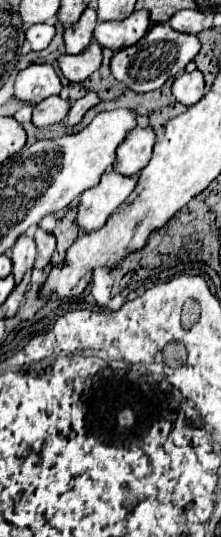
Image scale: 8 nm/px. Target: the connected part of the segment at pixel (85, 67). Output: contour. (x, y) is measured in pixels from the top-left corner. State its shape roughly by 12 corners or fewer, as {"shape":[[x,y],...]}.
{"shape":[[92,40],[80,54],[58,58],[72,82],[86,80],[102,62],[102,46]]}

